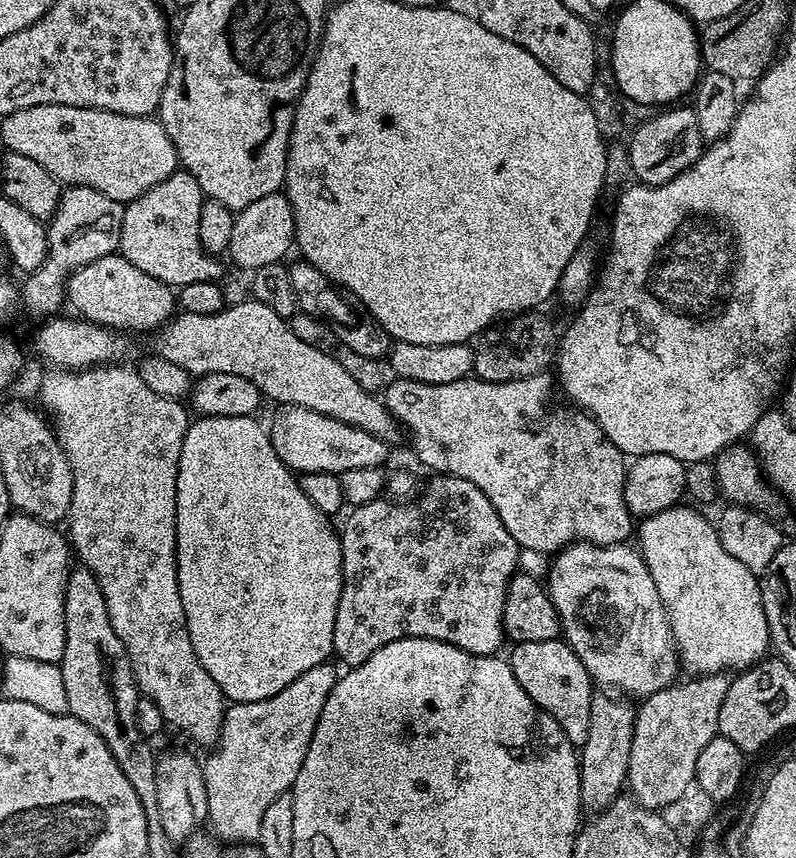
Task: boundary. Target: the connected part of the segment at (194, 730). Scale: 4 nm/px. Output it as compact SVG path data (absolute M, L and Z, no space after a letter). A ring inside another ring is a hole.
M113 362L79 370L52 370L40 384L40 400L45 408L43 411L49 412L47 415L54 425L56 439L59 440L72 471L72 501L66 517L66 525L68 524L66 532L70 537L70 544L75 555L76 552L80 555L79 563L91 570L94 578L98 578L98 586L102 586L102 597L109 611L110 622L113 624L114 633L122 640L126 648L139 691L159 706L165 725L172 727L173 724L178 731L185 732L196 744L214 746L222 734L226 698L218 682L214 682L214 678L206 674L206 666L198 662L198 654L194 654L194 646L186 630L186 614L182 610L182 594L178 590L178 574L176 573L176 483L178 482L178 458L182 454L182 438L186 438L186 430L190 423L189 409L187 407L184 409L185 405L181 401L171 400L162 394L154 394L154 390L150 390L150 386L142 382L139 371L132 369L131 372L128 368L119 368L118 364Z

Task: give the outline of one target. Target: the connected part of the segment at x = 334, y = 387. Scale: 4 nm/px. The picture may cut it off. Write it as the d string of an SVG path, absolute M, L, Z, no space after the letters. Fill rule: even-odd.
M245 298L241 304L229 303L218 314L203 316L202 314L190 314L181 311L173 315L171 321L155 333L155 355L166 358L166 362L174 362L174 366L182 366L193 377L205 376L208 372L221 372L222 374L238 374L254 386L258 386L261 397L277 400L280 406L293 404L299 408L309 408L318 414L326 414L330 418L338 418L338 422L346 422L358 430L366 430L374 438L383 440L389 446L395 446L402 440L401 425L390 414L390 410L384 404L379 395L362 390L358 382L342 362L330 358L318 346L310 346L310 342L302 342L291 330L288 329L288 320L285 317L274 314L270 306L262 306L262 302Z

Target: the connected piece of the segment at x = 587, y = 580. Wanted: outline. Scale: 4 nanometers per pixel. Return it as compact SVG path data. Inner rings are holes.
M577 542L561 548L551 557L552 569L548 572L546 587L560 615L563 641L578 654L593 681L625 697L643 698L677 683L676 671L681 671L682 665L658 586L654 586L654 578L650 578L644 557L630 545L628 542L610 546Z

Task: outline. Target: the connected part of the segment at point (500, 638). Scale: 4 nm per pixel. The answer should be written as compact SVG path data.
M439 474L431 478L428 489L415 498L403 502L381 498L352 508L343 517L344 529L341 527L338 535L344 581L338 598L338 614L334 618L332 651L335 659L340 659L348 668L366 662L374 650L406 638L446 642L475 656L497 655L501 651L500 643L505 643L502 610L508 581L518 571L516 563L522 549L510 538L510 530L502 526L502 518L498 518L498 510L490 506L490 498L486 498L474 482Z

